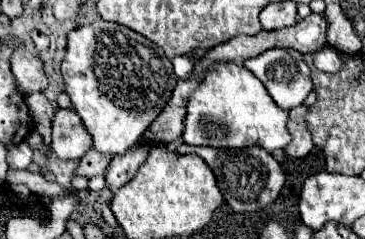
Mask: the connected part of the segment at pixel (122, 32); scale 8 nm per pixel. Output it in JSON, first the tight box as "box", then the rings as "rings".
{"box":[61,20,177,154],"rings":[[[95,20],[67,34],[67,54],[61,62],[65,92],[99,154],[125,154],[149,130],[165,108],[177,84],[171,60],[159,46],[131,28]]]}

